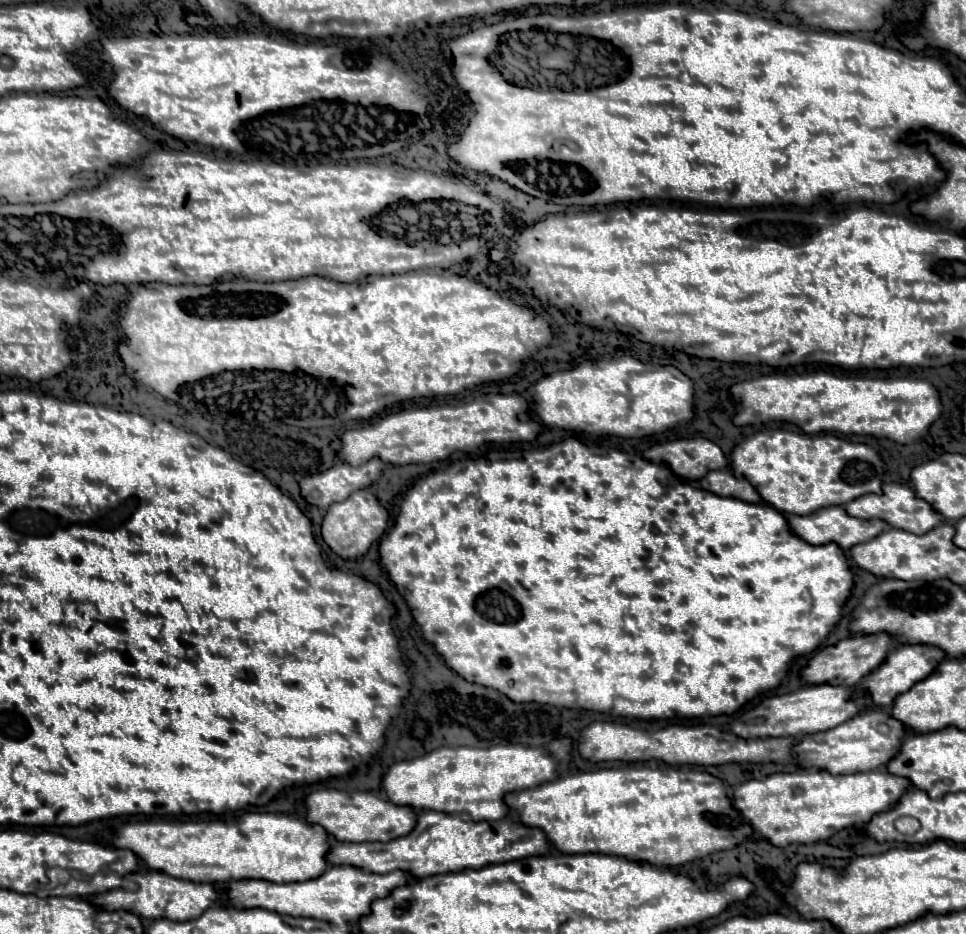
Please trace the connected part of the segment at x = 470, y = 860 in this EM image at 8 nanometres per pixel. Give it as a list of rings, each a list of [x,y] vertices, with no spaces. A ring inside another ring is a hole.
[[[421,811],[409,835],[391,839],[387,843],[333,843],[325,859],[329,865],[351,865],[369,873],[391,873],[399,869],[415,879],[421,879],[465,869],[481,869],[485,865],[515,861],[521,857],[541,855],[547,851],[549,843],[541,829],[525,827],[509,817],[491,823],[491,821],[463,821],[459,815]]]

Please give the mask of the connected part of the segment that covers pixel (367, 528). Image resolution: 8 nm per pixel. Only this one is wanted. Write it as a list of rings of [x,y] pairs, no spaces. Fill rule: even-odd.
[[[363,489],[363,491],[357,491],[357,493],[351,493],[345,501],[341,503],[333,503],[325,517],[323,517],[323,525],[321,525],[321,537],[323,541],[329,545],[329,549],[341,557],[341,559],[355,559],[355,557],[361,557],[369,551],[371,543],[383,535],[385,527],[387,527],[387,511],[379,505],[377,497],[369,491],[369,489]]]

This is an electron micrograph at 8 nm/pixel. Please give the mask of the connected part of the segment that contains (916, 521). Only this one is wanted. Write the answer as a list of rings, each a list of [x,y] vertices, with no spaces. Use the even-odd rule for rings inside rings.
[[[899,482],[884,483],[879,495],[867,493],[867,495],[861,495],[861,497],[849,501],[845,505],[845,511],[857,519],[881,519],[887,525],[909,531],[909,533],[927,533],[929,529],[933,529],[935,525],[939,525],[943,521],[943,517],[927,501],[915,497],[911,486]]]

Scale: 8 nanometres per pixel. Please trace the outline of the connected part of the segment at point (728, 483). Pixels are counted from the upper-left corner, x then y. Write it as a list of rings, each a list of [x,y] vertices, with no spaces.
[[[713,471],[707,473],[701,481],[699,487],[705,491],[711,491],[715,495],[725,495],[725,497],[737,497],[747,503],[761,503],[759,493],[745,481],[745,479],[735,479],[731,471]]]

